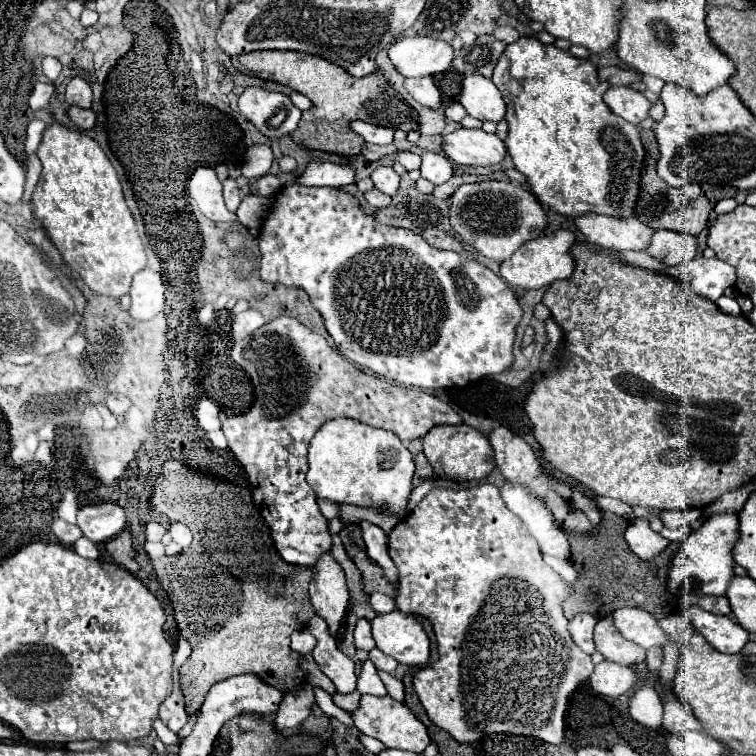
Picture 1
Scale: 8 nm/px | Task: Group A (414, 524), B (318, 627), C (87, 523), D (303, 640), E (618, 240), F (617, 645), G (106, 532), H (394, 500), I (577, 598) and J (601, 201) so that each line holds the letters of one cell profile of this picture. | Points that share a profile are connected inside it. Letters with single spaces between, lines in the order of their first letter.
A
B
C G
D
E
F
H
I
J

